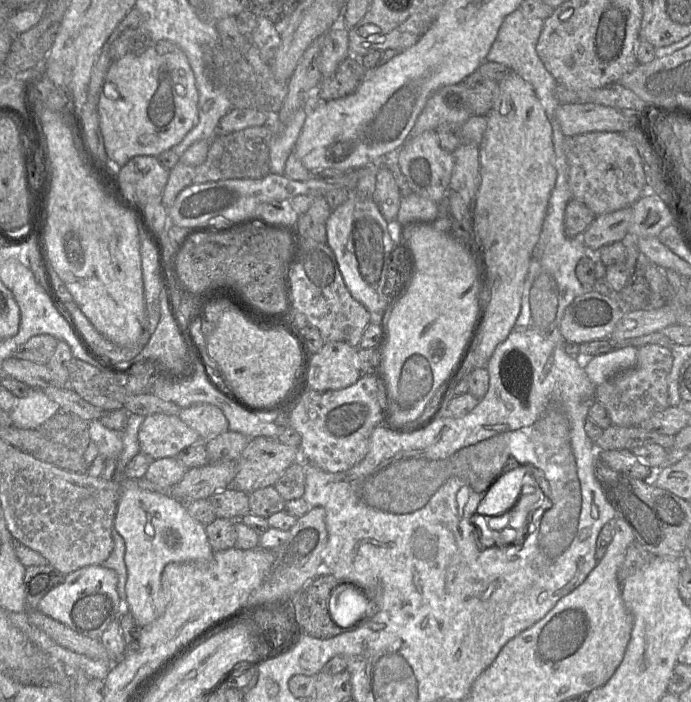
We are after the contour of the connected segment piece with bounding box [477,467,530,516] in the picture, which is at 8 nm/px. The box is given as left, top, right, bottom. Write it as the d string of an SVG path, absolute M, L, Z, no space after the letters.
M518 467L499 476L482 497L477 513L497 516L510 510L519 501L522 479L530 467Z

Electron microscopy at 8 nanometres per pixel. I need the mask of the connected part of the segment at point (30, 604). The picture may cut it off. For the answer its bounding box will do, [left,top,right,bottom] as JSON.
[24,565,65,609]

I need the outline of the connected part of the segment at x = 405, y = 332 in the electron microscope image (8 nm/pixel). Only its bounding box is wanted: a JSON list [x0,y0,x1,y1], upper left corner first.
[378,214,477,430]

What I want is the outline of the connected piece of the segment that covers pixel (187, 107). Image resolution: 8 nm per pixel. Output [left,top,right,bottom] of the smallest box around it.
[97,42,198,166]

